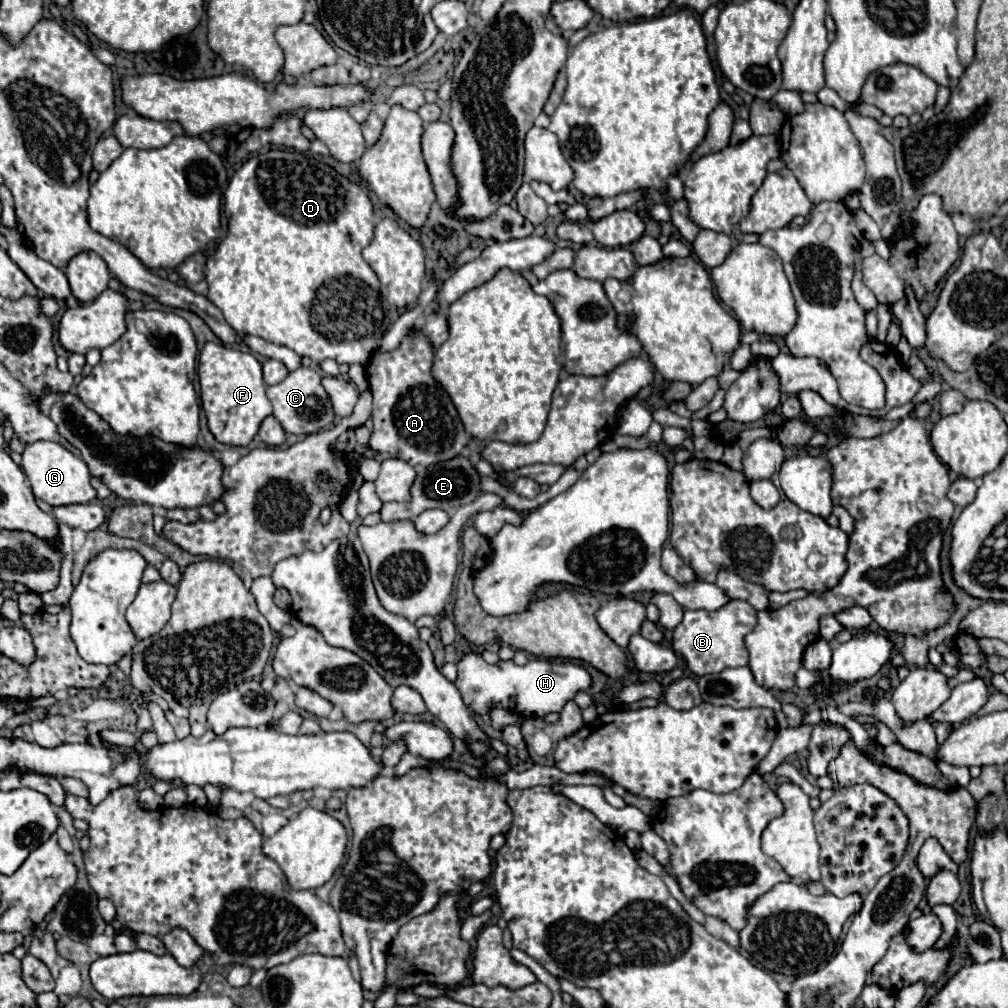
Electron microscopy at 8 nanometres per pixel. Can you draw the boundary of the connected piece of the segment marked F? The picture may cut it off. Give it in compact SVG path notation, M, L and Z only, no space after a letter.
M206 342L198 358L198 380L202 410L216 440L230 446L248 446L256 436L262 420L272 414L260 362L250 352Z

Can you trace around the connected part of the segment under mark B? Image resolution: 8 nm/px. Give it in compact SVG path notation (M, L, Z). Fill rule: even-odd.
M730 600L726 606L708 612L708 610L684 610L684 618L682 622L674 628L674 636L672 636L672 648L674 652L682 654L686 658L688 668L696 674L696 676L704 676L704 674L716 674L724 668L736 668L736 666L746 666L748 664L748 652L744 646L744 636L754 628L756 624L756 610L744 602L744 600Z

